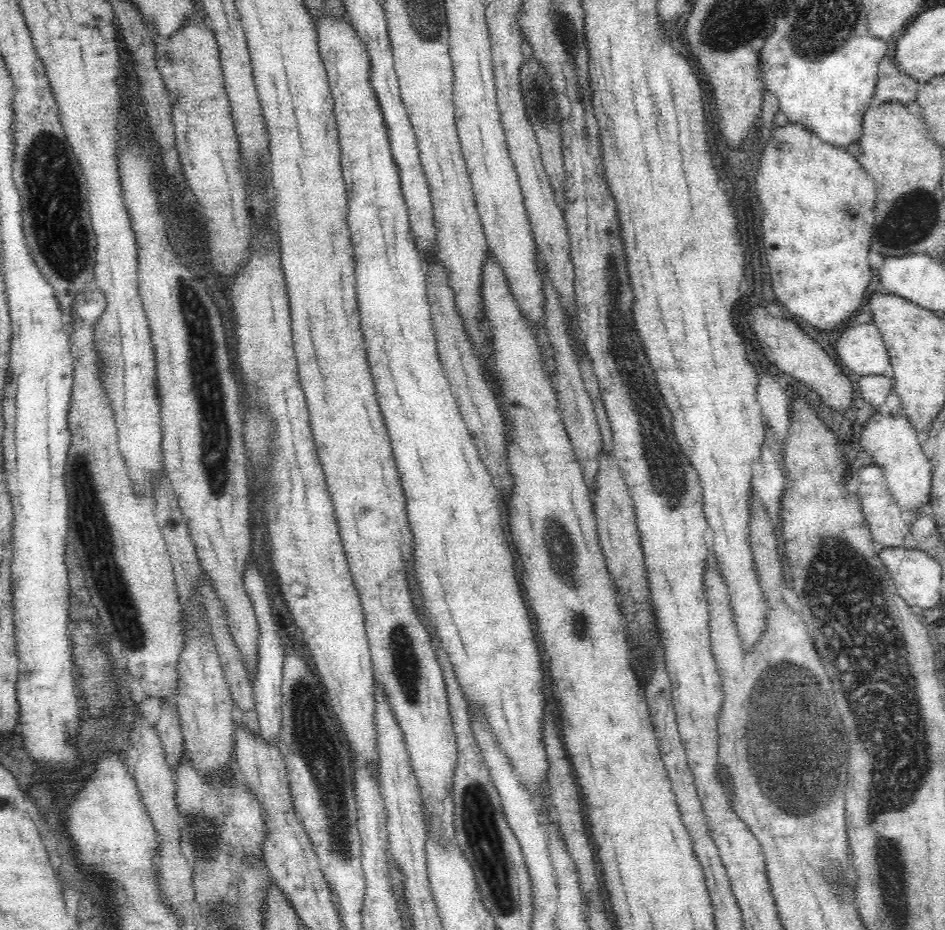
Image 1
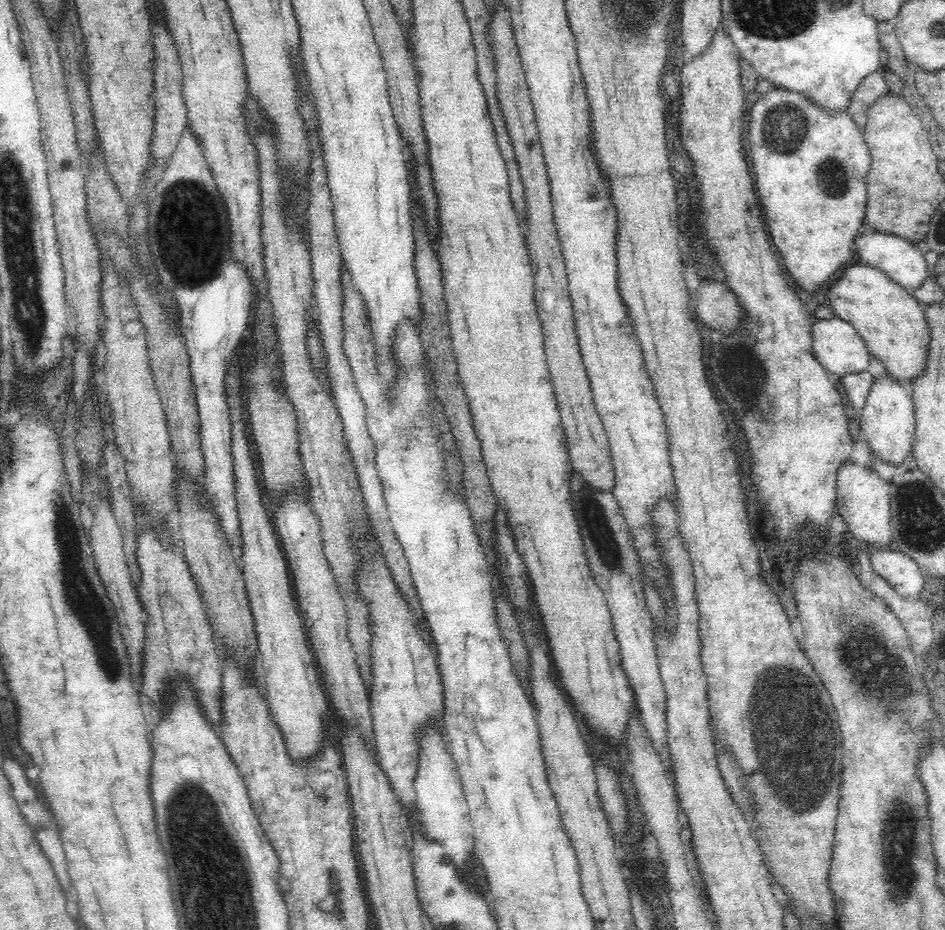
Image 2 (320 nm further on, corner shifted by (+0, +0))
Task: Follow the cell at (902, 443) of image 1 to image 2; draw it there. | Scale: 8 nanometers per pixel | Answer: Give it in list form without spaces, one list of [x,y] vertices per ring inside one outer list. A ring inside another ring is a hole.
[[[886,370],[884,377],[872,376],[866,402],[860,412],[860,429],[866,432],[869,448],[888,464],[900,464],[908,454],[912,454],[912,436],[916,430],[915,406],[906,384],[897,381]]]

